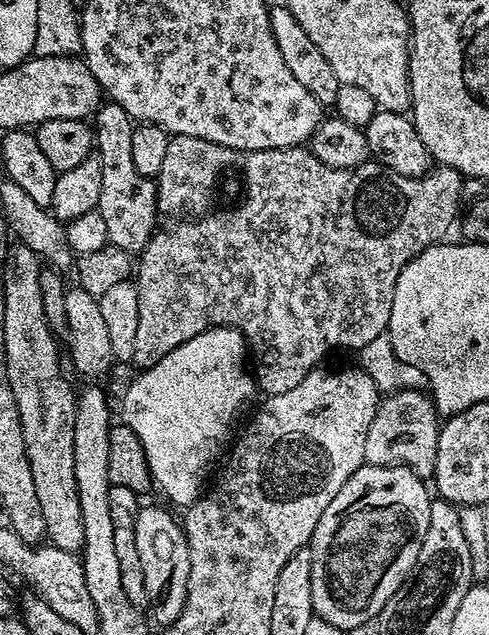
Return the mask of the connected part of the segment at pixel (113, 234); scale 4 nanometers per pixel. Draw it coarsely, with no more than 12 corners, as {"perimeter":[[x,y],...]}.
{"perimeter":[[115,101],[92,117],[97,213],[108,242],[141,254],[158,187],[132,163],[135,122]]}

